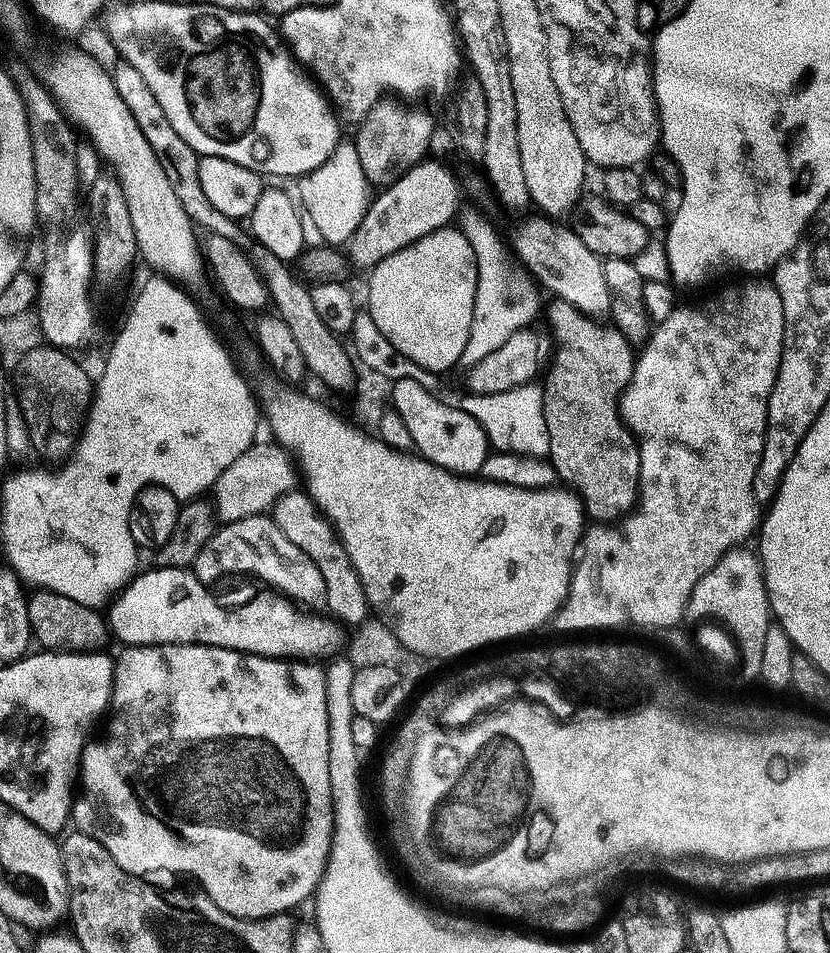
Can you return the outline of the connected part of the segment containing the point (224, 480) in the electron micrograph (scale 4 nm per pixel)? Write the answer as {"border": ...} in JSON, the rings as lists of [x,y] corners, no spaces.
{"border":[[[258,442],[223,472],[213,489],[212,502],[217,519],[233,524],[246,517],[265,515],[286,493],[297,487],[296,480],[298,484],[298,470],[292,454],[274,442]]]}

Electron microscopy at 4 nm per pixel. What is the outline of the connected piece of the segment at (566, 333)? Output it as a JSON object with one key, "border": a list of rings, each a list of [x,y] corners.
{"border":[[[556,302],[553,305],[550,310],[554,330],[553,364],[543,387],[545,418],[551,440],[550,463],[557,477],[580,496],[589,519],[600,524],[612,524],[631,515],[640,503],[640,446],[620,415],[620,399],[636,372],[637,357],[623,331],[615,333],[596,326],[591,317],[584,316],[566,303]]]}

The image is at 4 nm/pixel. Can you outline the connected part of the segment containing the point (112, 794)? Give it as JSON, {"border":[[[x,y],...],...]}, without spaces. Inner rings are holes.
{"border":[[[171,644],[170,646],[158,646],[157,648],[125,647],[123,651],[124,653],[121,656],[117,655],[115,657],[116,677],[114,678],[114,690],[112,691],[112,707],[110,715],[106,720],[108,733],[101,740],[93,739],[89,743],[84,750],[84,757],[80,763],[79,787],[83,791],[85,788],[86,791],[93,792],[96,796],[83,796],[83,794],[80,794],[75,797],[71,818],[75,831],[86,834],[95,840],[100,840],[102,846],[106,846],[110,858],[114,858],[114,862],[118,862],[118,866],[122,866],[122,870],[128,871],[131,875],[147,877],[149,875],[148,872],[173,872],[176,876],[193,876],[200,883],[199,887],[209,898],[213,899],[222,910],[226,910],[227,914],[232,914],[236,918],[246,920],[268,919],[274,915],[291,913],[294,910],[292,908],[306,903],[307,900],[309,903],[315,897],[320,880],[324,876],[324,871],[327,870],[328,857],[331,855],[332,839],[335,836],[336,796],[334,795],[334,763],[331,760],[330,710],[327,704],[327,674],[325,669],[323,667],[319,668],[316,664],[287,664],[284,658],[249,655],[247,652],[211,648],[201,644]],[[174,790],[182,790],[184,796],[172,798],[176,794]]]}

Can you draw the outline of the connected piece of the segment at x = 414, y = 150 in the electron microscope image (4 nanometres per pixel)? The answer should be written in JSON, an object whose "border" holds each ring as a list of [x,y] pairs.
{"border":[[[388,98],[374,106],[370,114],[359,125],[360,133],[354,137],[362,170],[373,189],[383,190],[395,183],[416,164],[421,164],[429,155],[432,135],[436,132],[436,120],[428,112],[411,112],[395,99]]]}

